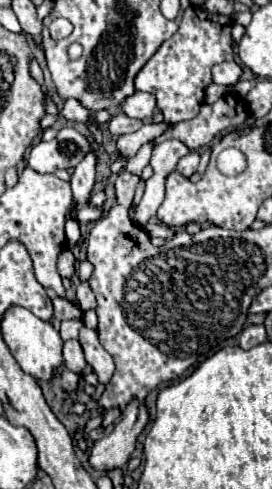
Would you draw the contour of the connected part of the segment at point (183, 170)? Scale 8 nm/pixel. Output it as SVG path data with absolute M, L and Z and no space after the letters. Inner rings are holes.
M192 150L188 156L184 156L178 166L176 166L176 172L180 172L182 176L190 176L196 168L198 168L198 162L200 162L200 154L196 150Z

